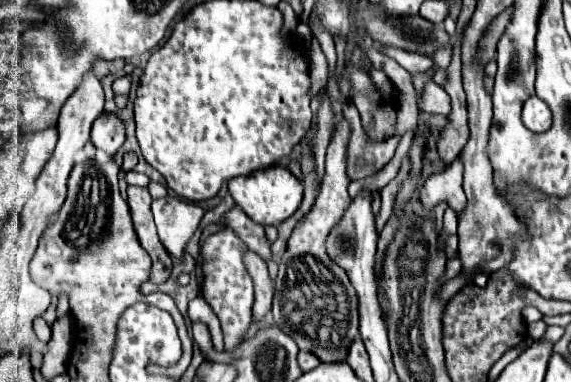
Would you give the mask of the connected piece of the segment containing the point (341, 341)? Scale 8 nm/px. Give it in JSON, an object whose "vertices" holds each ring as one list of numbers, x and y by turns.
{"vertices":[[343,120,327,148,325,174,321,182,321,194,317,196,305,222,297,226,287,242,287,252,279,262,279,274,275,278,273,318,275,324,297,342,301,350,313,352,321,362,343,362,347,358,349,344,359,334,357,292,353,290,347,274,335,266,325,252,325,238,331,228,341,220,345,208,351,204,347,194,349,178,345,174,347,162,349,124]]}

